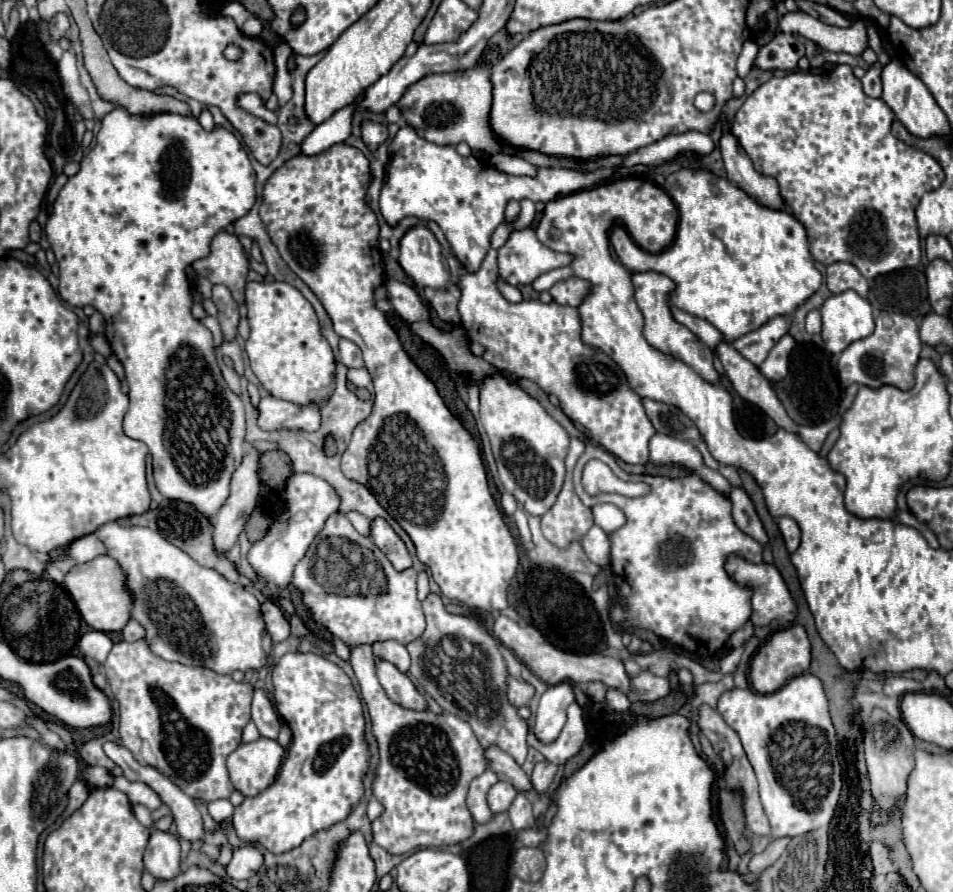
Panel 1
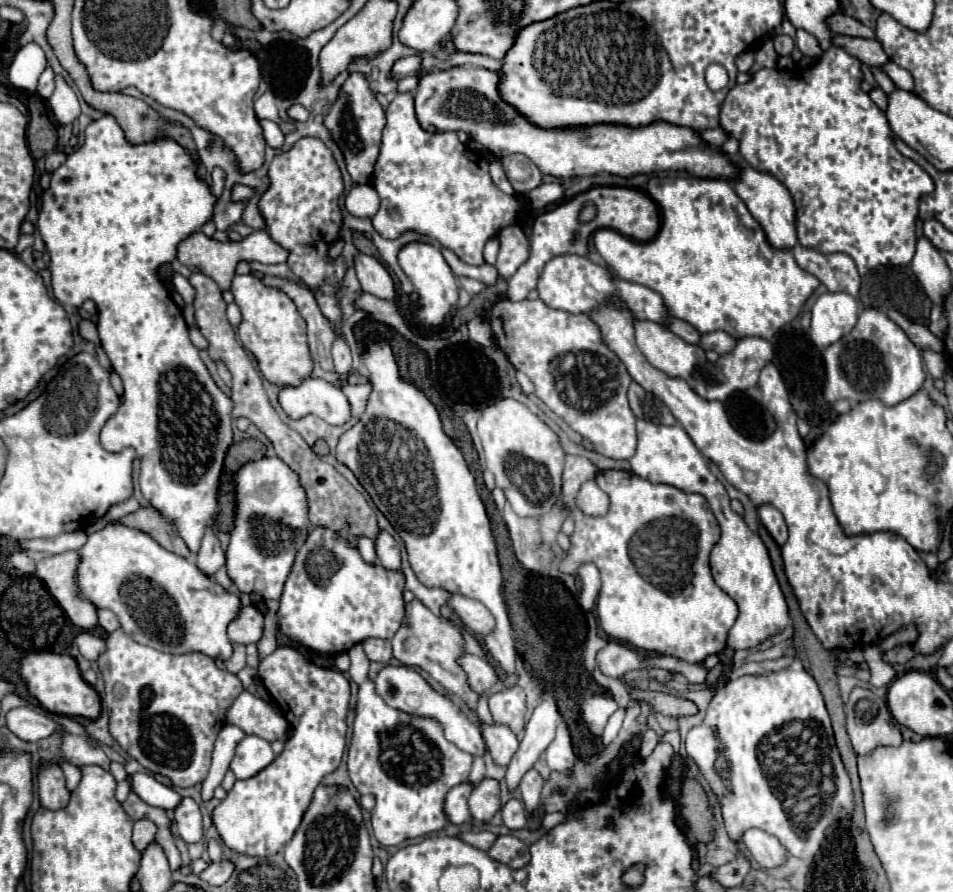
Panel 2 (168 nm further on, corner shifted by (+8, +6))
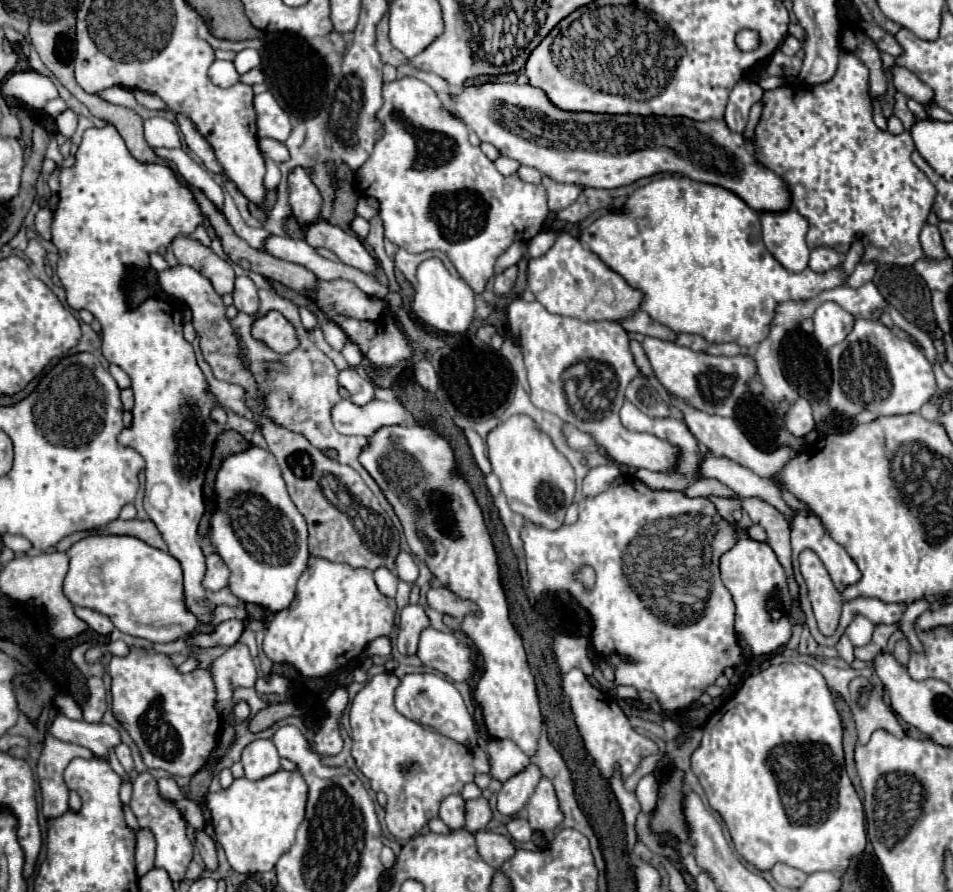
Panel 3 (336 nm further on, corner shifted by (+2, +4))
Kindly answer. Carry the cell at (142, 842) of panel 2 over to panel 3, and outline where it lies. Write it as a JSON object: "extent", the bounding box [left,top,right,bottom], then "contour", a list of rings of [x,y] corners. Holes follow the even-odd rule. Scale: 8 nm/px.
{"extent":[136,830,154,876],"contour":[[[138,830],[136,834],[136,874],[144,876],[154,868],[154,836],[150,830]]]}

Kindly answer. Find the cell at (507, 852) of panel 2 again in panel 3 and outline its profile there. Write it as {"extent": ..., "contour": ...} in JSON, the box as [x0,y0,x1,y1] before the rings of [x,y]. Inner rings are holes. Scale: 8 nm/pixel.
{"extent":[474,830,516,868],"contour":[[[482,830],[482,832],[476,832],[474,838],[476,838],[478,854],[482,856],[482,860],[486,860],[494,868],[500,868],[502,862],[510,860],[516,852],[512,842],[508,838],[504,838],[502,834]]]}

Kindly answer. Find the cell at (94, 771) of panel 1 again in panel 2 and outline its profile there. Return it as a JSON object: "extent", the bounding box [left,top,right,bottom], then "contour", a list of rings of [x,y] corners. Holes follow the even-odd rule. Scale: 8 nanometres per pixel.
{"extent":[60,762,82,792],"contour":[[[60,762],[60,768],[66,776],[66,788],[72,792],[78,786],[78,782],[82,780],[82,770],[80,770],[80,766],[76,766],[72,762]]]}

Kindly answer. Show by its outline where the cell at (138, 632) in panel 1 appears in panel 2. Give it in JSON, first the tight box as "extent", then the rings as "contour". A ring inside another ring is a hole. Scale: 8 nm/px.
{"extent":[98,610,120,632],"contour":[[[98,610],[98,620],[100,620],[100,626],[106,630],[106,632],[114,632],[120,628],[120,622],[116,618],[116,614],[112,614],[110,610]]]}

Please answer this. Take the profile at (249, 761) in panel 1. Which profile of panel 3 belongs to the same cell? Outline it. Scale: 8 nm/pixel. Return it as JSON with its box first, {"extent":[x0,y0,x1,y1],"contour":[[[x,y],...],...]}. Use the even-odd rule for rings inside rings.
{"extent":[242,740,280,780],"contour":[[[254,740],[242,752],[242,766],[248,780],[260,780],[280,770],[280,756],[272,740]]]}

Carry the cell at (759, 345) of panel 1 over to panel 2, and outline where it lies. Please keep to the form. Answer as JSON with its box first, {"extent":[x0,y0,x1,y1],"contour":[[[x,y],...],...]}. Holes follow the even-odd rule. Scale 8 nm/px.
{"extent":[700,330,738,356],"contour":[[[718,330],[718,332],[712,332],[712,334],[704,334],[702,340],[700,340],[700,346],[702,346],[704,350],[714,350],[714,352],[718,352],[720,356],[732,352],[736,344],[738,344],[736,338],[732,338],[730,334],[724,334],[724,332],[720,332],[720,330]]]}

